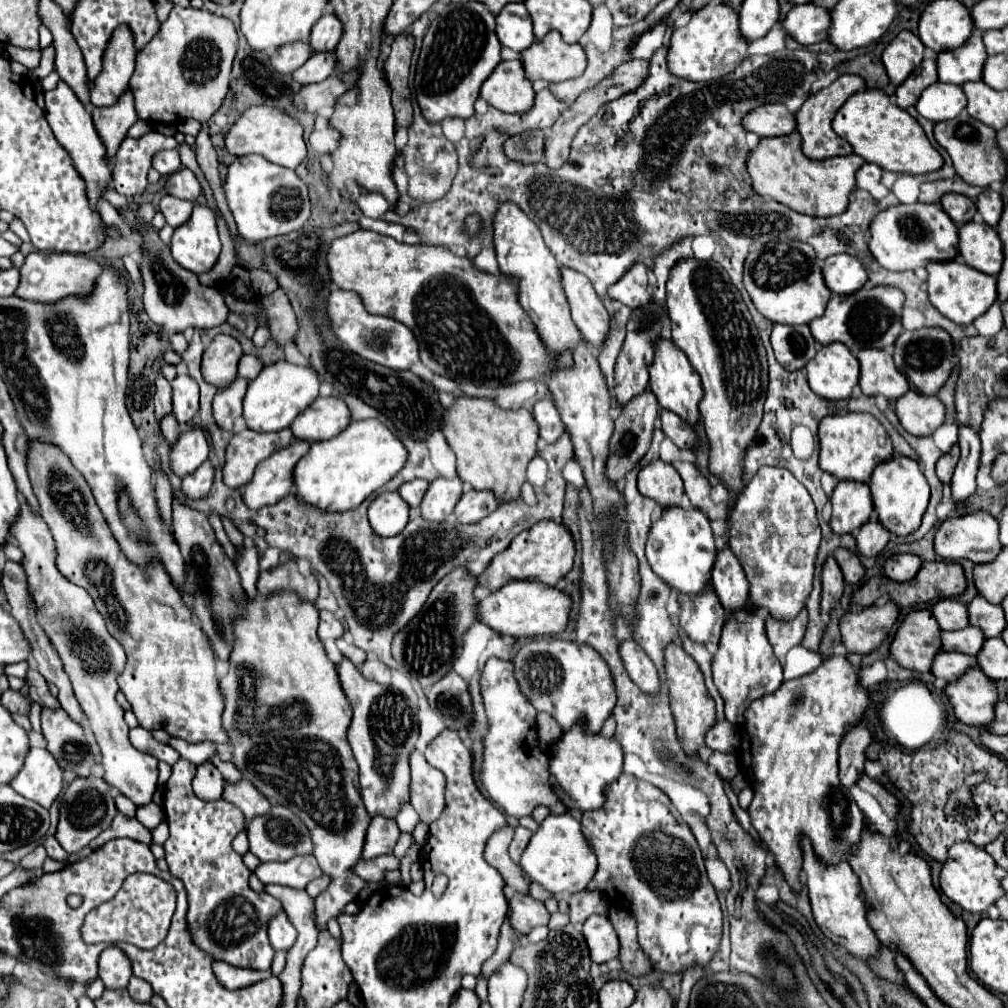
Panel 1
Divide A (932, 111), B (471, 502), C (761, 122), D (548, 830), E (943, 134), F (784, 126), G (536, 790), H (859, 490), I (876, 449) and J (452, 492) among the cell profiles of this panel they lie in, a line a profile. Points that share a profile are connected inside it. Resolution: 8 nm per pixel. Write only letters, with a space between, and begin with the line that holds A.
A
B
C F
D
E
G
H
I
J

